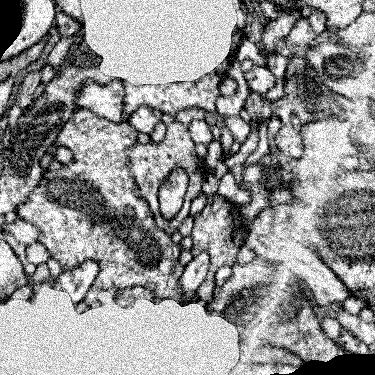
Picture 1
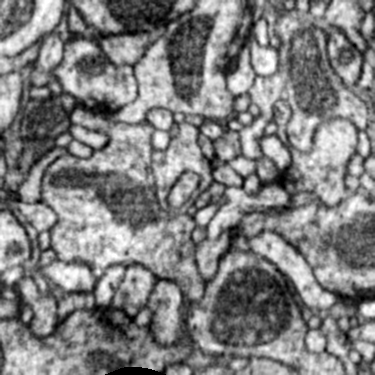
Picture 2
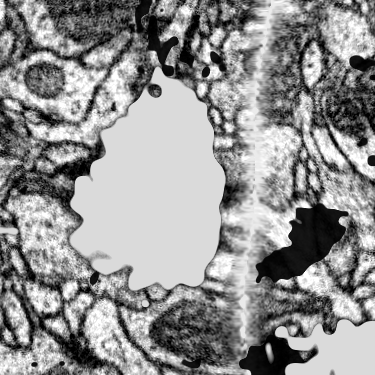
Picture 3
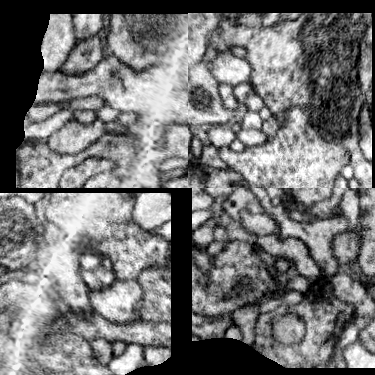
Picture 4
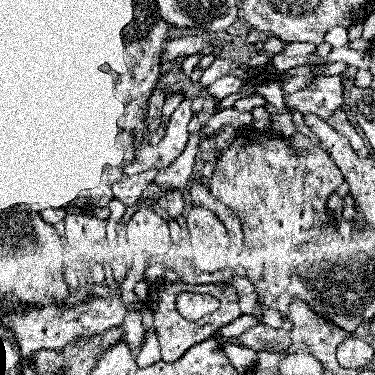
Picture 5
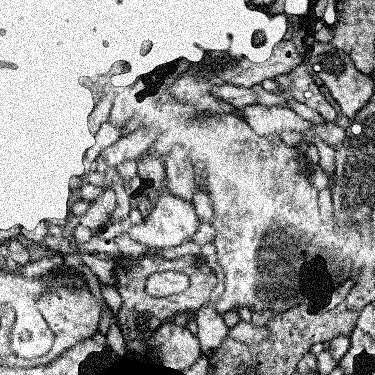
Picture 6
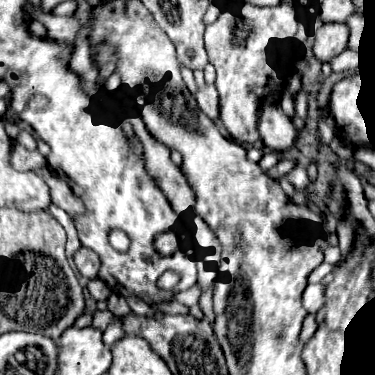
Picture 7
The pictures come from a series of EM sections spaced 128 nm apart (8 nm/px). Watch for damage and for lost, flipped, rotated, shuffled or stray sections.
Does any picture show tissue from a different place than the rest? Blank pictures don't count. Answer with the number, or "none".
7

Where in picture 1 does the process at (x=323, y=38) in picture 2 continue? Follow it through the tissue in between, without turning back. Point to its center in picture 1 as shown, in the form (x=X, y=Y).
(x=304, y=102)

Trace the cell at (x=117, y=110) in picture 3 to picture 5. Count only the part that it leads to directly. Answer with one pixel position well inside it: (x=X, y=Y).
(x=176, y=140)

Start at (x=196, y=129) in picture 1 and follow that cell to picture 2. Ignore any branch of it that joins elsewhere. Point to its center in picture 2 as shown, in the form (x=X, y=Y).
(x=213, y=131)

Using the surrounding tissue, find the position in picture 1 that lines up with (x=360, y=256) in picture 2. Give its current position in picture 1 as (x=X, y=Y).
(x=363, y=240)

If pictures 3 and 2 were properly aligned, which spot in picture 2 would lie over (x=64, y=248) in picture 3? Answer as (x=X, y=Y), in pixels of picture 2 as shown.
(x=106, y=234)

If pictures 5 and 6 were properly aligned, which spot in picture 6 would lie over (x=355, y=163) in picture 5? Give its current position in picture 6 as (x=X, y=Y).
(x=321, y=127)

